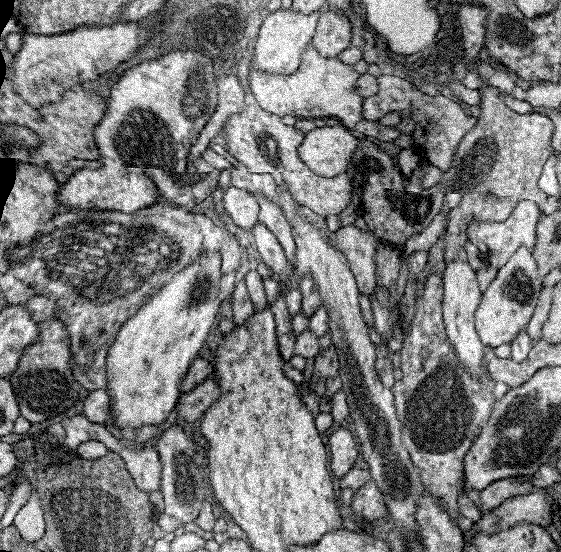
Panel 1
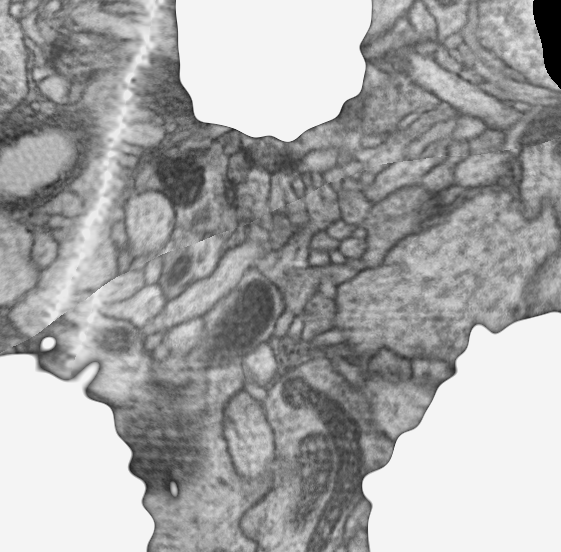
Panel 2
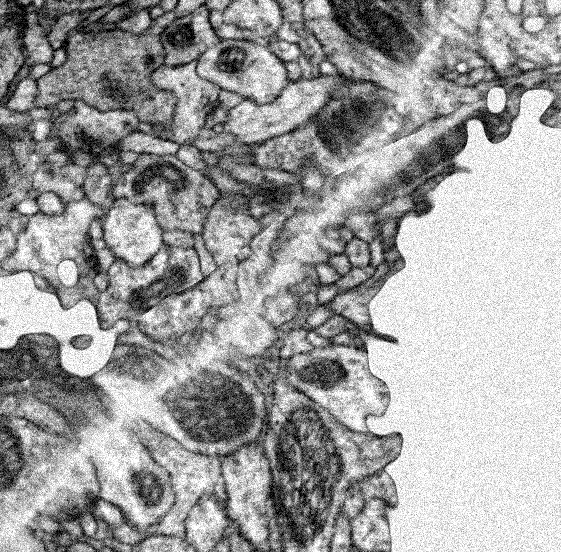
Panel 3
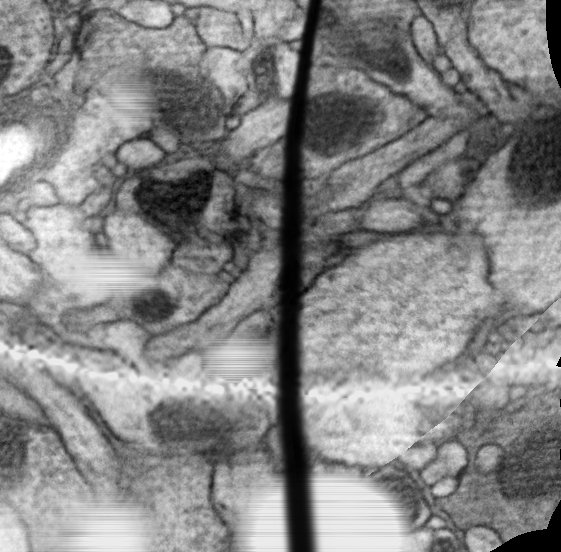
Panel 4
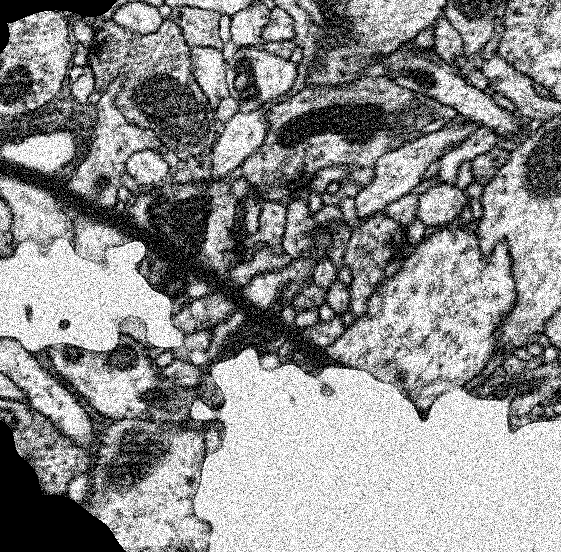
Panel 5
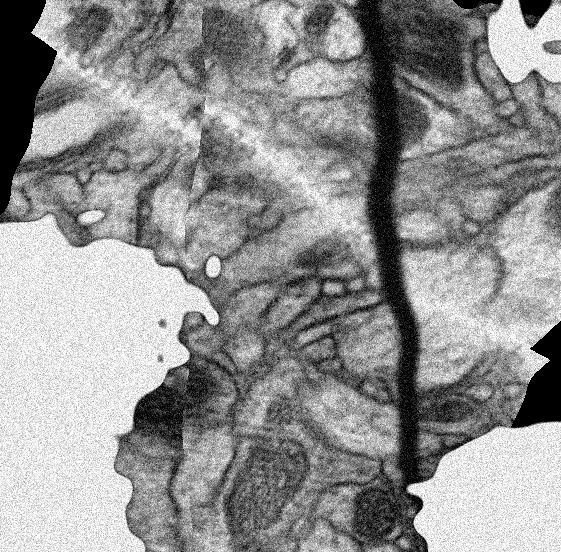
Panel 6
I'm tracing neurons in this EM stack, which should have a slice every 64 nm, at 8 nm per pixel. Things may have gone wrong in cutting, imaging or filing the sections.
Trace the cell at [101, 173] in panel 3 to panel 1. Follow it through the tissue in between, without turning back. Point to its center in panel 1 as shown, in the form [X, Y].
[387, 134]

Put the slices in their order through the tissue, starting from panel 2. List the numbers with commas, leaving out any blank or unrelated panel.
2, 5, 4, 6, 1, 3

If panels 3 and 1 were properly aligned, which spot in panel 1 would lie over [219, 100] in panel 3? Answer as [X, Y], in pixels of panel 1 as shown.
[489, 266]

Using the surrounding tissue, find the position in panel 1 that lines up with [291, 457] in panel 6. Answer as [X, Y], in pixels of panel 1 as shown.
[118, 281]

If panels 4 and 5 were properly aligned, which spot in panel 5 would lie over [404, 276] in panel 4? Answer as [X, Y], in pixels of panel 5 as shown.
[442, 283]

